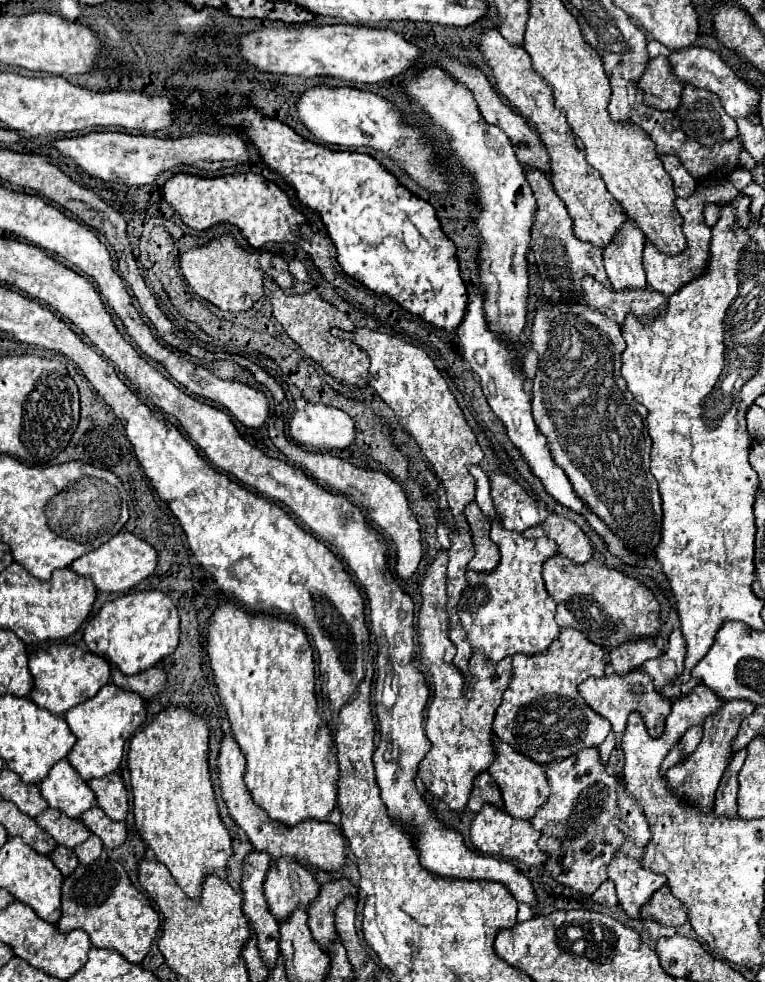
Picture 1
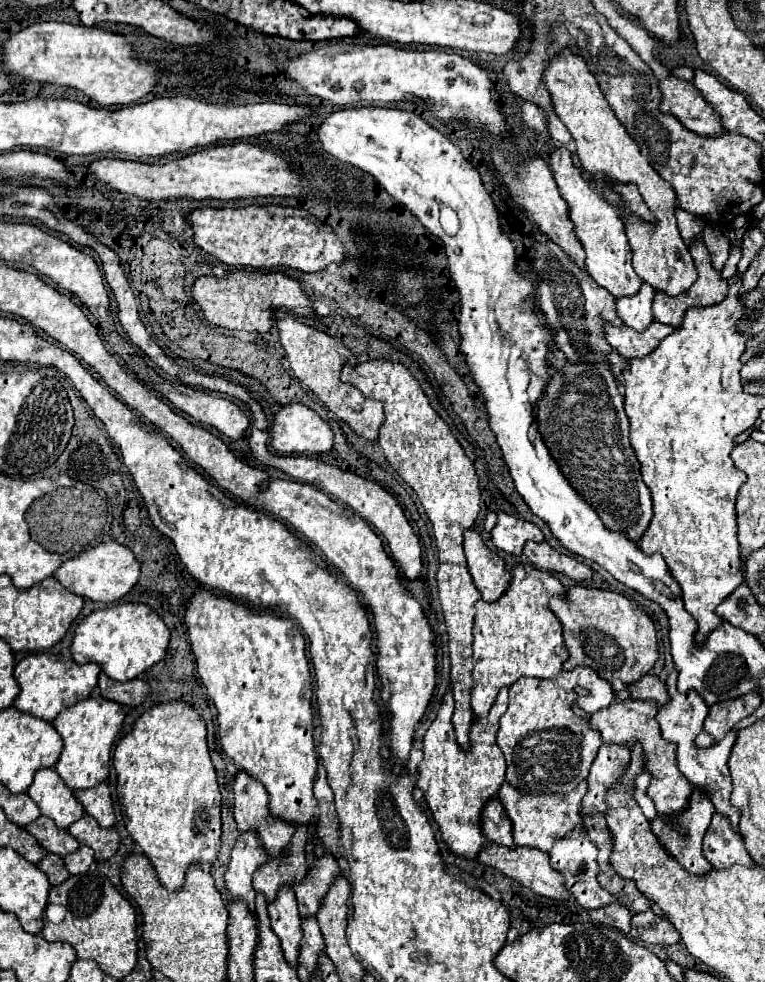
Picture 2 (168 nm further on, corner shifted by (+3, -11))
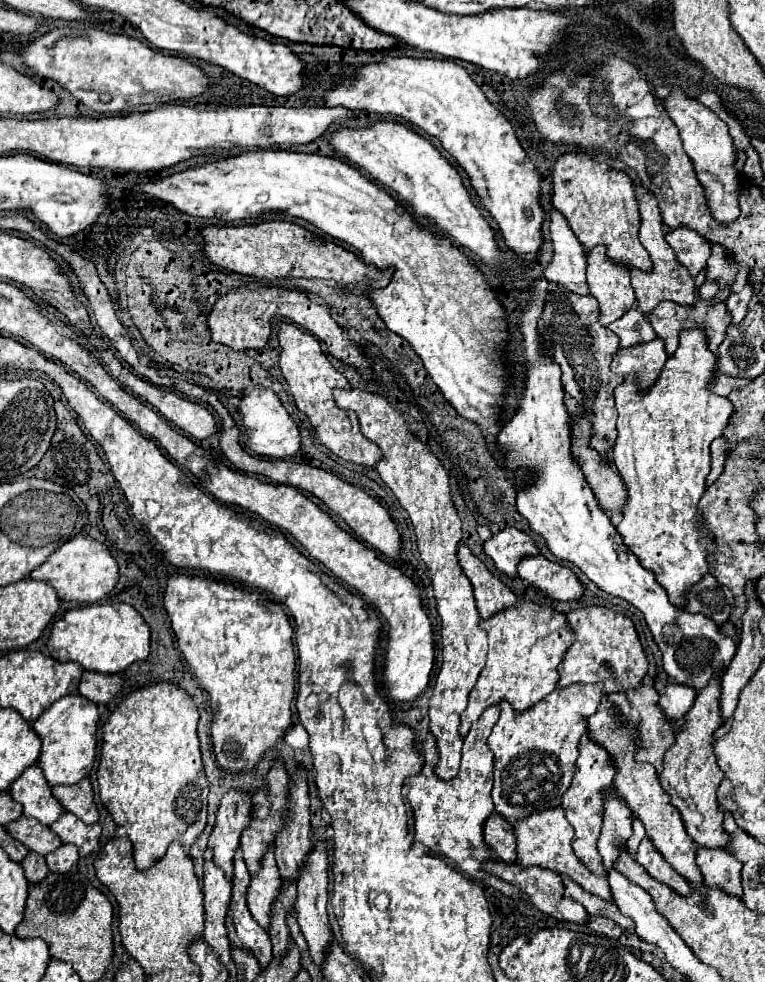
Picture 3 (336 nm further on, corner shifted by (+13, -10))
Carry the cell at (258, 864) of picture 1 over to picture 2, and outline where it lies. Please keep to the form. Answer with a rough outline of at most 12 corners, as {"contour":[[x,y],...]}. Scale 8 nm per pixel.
{"contour":[[256,831],[238,835],[226,889],[254,907],[252,875],[268,861]]}

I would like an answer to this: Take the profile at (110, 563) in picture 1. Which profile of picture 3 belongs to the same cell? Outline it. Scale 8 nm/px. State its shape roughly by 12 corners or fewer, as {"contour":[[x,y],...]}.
{"contour":[[62,544],[30,578],[58,598],[98,602],[118,582],[106,544]]}

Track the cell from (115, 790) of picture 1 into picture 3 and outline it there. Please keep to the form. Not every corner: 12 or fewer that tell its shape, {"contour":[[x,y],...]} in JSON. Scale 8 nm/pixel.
{"contour":[[88,778],[52,794],[84,824],[98,822]]}

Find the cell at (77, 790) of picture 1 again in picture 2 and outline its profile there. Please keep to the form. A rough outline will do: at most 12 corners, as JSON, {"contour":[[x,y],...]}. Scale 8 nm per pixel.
{"contour":[[40,769],[26,791],[62,829],[84,815],[54,769]]}

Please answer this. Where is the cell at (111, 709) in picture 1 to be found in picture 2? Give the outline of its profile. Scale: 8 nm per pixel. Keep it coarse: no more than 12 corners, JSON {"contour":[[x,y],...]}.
{"contour":[[88,697],[66,707],[54,729],[64,783],[96,787],[108,777],[122,727],[120,705]]}

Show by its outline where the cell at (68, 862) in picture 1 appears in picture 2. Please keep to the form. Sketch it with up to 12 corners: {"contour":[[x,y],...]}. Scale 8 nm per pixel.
{"contour":[[48,853],[38,863],[50,885],[68,879],[62,857]]}

